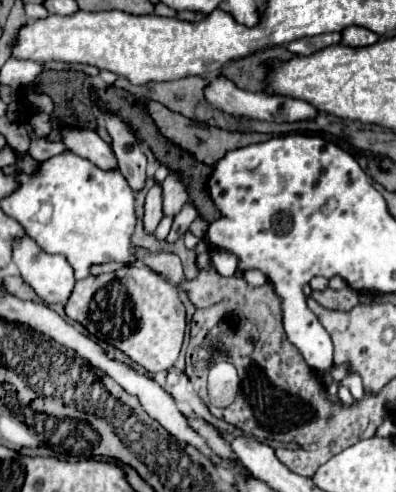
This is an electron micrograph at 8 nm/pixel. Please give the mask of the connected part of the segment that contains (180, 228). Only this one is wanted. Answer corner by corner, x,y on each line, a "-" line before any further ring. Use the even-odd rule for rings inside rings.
186,203
186,205
182,207
182,211
174,217
174,223
172,223
172,229
170,229
166,241
168,241
168,243
176,243
176,241
188,231
190,223
192,223
196,217
198,217
198,211
196,211
190,203

